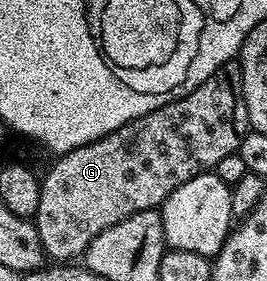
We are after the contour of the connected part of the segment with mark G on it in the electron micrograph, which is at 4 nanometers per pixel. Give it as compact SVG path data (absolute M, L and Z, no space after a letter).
M233 59L186 96L112 130L104 138L61 153L40 180L36 227L43 253L54 262L77 261L96 234L104 234L108 226L149 208L161 209L172 190L201 172L217 169L223 158L241 149L249 131L242 68Z

